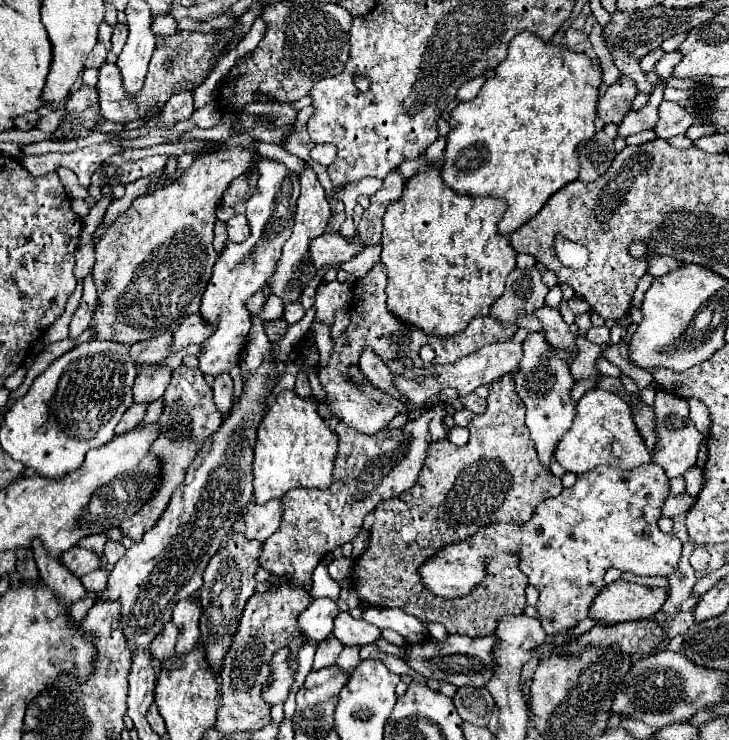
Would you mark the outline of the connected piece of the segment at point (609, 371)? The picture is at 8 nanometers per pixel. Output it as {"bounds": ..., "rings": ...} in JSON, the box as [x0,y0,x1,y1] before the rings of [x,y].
{"bounds":[596,357,621,377],"rings":[[[604,357],[597,361],[596,368],[600,373],[604,375],[612,377],[619,377],[619,375],[621,375],[621,371],[618,369],[618,367],[616,367],[616,365],[613,363],[610,363],[610,361]]]}

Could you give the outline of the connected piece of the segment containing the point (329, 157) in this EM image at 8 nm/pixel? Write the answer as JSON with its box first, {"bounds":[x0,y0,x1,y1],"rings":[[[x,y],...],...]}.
{"bounds":[310,145,336,167],"rings":[[[316,145],[316,147],[312,149],[310,157],[312,157],[314,161],[318,161],[320,165],[328,167],[328,165],[336,159],[336,147],[334,147],[334,145]]]}

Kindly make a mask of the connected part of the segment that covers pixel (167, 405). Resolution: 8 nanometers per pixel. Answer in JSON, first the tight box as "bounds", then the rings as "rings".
{"bounds":[120,365,222,541],"rings":[[[186,365],[172,369],[172,381],[168,383],[166,393],[164,393],[164,413],[158,419],[158,423],[162,425],[162,433],[158,441],[152,445],[152,453],[158,453],[158,457],[162,457],[162,485],[158,493],[154,493],[154,497],[132,519],[120,525],[126,537],[130,537],[132,541],[140,541],[142,535],[154,527],[154,523],[166,509],[170,495],[180,485],[188,465],[192,463],[198,449],[202,447],[202,441],[206,441],[210,433],[216,433],[218,425],[222,423],[222,413],[214,405],[212,389],[204,381],[204,375],[200,369],[190,369]]]}

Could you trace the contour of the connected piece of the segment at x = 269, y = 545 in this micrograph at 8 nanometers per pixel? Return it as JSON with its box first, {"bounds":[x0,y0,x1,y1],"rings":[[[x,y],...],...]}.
{"bounds":[260,403,446,585],"rings":[[[440,403],[440,405],[434,405],[432,409],[428,409],[418,419],[406,423],[402,429],[382,429],[376,435],[364,435],[344,423],[338,423],[334,429],[340,437],[338,455],[336,455],[336,463],[334,463],[334,483],[328,489],[302,489],[302,487],[290,489],[282,497],[284,515],[282,515],[278,531],[272,537],[268,537],[268,541],[264,543],[260,565],[270,575],[290,573],[292,585],[308,583],[312,579],[314,567],[324,559],[326,553],[352,541],[358,535],[358,531],[362,529],[362,519],[376,507],[378,501],[392,499],[414,485],[414,481],[418,479],[418,473],[422,469],[422,463],[426,459],[426,451],[428,451],[430,443],[446,437],[446,427],[442,425],[444,415],[446,415],[444,403]]]}

